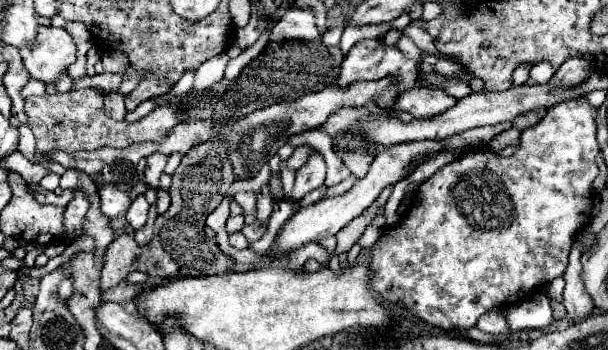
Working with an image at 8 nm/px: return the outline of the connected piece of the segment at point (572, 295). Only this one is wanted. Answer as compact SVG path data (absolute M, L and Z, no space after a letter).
M574 243L570 251L570 263L564 273L564 307L570 319L580 319L592 313L592 299L582 283L582 263L580 263L580 243Z

